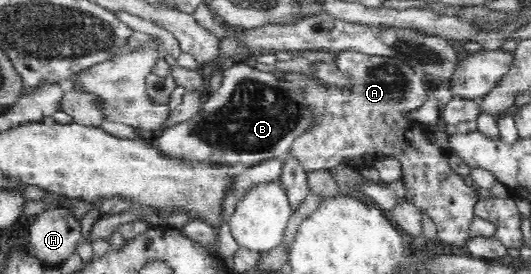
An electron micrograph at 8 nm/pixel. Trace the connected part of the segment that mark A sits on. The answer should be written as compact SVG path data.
M342 51L336 57L336 65L354 80L352 91L348 91L326 82L320 83L315 77L280 71L274 65L258 63L253 57L246 61L256 70L282 73L280 80L306 88L310 107L316 112L315 127L300 135L289 150L289 155L306 171L330 169L342 162L373 174L376 162L392 156L402 166L400 179L406 188L405 197L432 219L437 227L439 246L466 248L480 197L475 188L465 184L464 178L450 168L448 157L451 151L432 145L423 133L422 124L408 117L424 104L430 93L422 74L393 57Z

